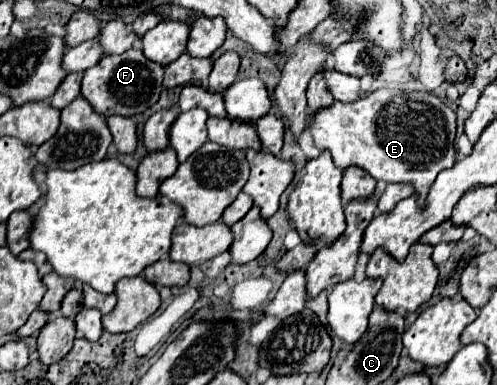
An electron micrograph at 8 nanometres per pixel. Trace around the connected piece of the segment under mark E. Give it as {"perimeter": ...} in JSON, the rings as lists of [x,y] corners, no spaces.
{"perimeter":[[[378,89],[352,103],[336,101],[328,109],[322,109],[318,117],[310,117],[310,131],[316,147],[320,151],[330,151],[338,169],[348,169],[354,165],[364,169],[376,181],[410,183],[414,185],[414,195],[418,195],[422,201],[426,199],[436,175],[444,169],[444,165],[454,165],[456,113],[436,95],[426,91]]]}

